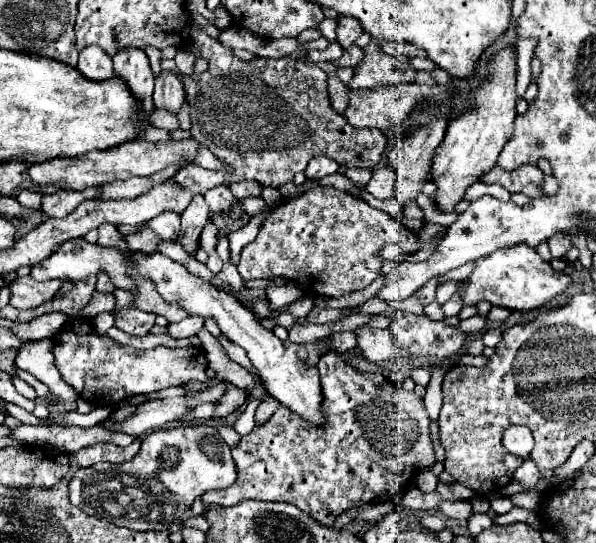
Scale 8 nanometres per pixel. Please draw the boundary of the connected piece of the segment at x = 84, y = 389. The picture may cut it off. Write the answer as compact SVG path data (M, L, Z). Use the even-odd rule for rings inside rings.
M72 321L60 329L60 343L54 347L54 357L62 379L94 407L116 405L140 393L154 393L172 385L186 385L190 381L198 381L204 387L214 387L220 383L216 379L208 379L208 361L204 351L198 347L139 350L120 345L106 335L98 335L88 321Z

